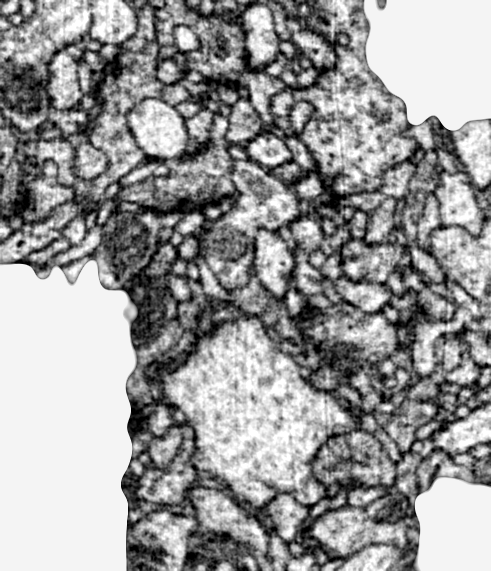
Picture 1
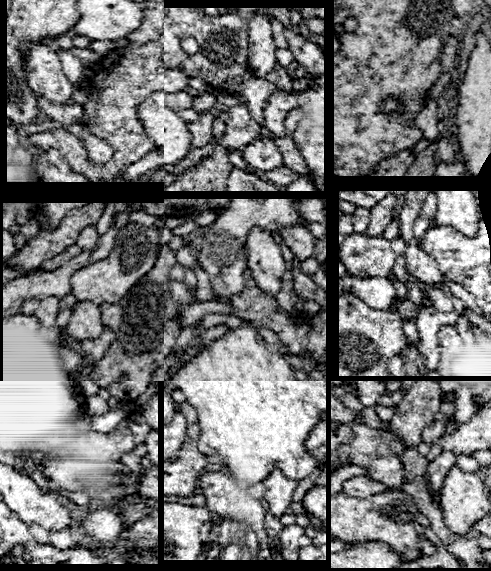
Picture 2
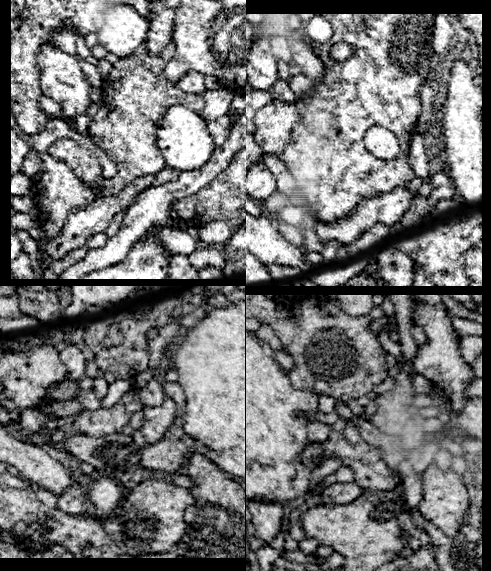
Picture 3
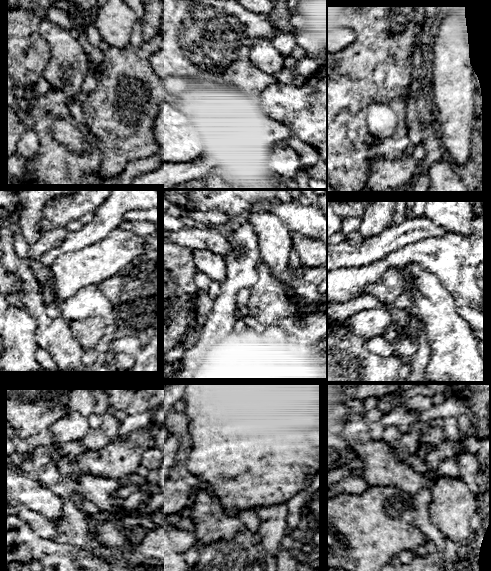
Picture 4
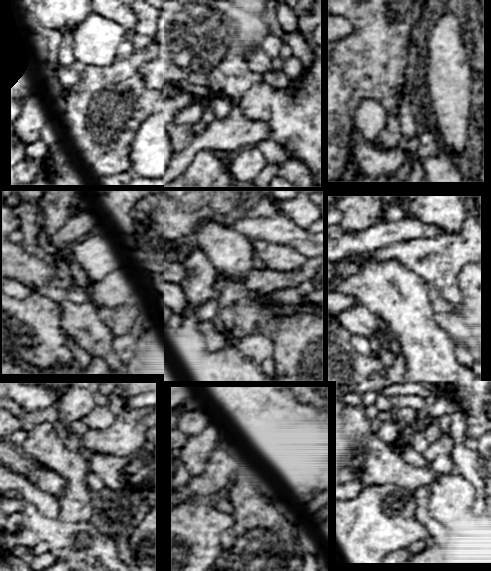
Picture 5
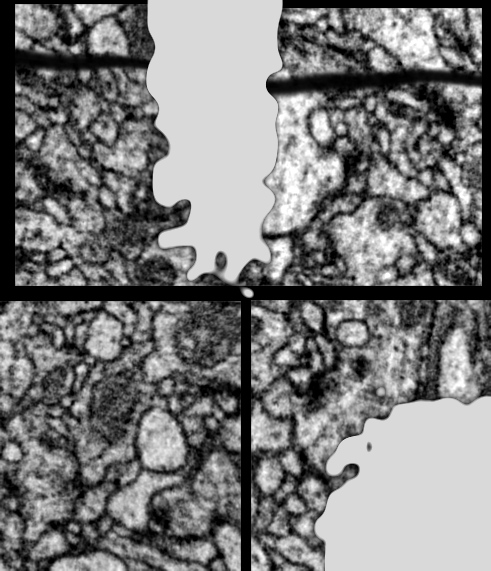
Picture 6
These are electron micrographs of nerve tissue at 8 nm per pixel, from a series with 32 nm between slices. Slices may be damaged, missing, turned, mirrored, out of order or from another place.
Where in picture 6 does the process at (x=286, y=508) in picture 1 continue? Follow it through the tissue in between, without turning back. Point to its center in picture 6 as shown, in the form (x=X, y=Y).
(x=276, y=256)

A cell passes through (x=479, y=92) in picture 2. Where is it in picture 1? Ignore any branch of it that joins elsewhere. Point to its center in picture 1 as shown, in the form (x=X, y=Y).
(x=472, y=137)

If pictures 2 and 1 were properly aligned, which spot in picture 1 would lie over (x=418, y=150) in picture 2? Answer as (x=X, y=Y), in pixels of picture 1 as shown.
(x=417, y=160)

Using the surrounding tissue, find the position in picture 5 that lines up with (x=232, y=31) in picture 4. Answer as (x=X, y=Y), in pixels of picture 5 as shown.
(x=224, y=28)

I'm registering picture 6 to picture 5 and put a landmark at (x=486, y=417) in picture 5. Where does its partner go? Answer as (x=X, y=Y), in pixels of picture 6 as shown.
(x=473, y=130)

